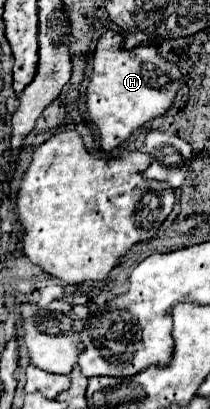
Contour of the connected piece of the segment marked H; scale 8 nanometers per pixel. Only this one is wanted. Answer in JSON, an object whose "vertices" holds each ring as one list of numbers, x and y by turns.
{"vertices":[[107,30,107,36,99,38,93,56,93,78,87,88,87,112,91,124,99,128,101,148,113,150,123,144,137,128,163,116,175,102,181,90,179,68,165,60,153,46,137,46,125,50,115,44,115,32]]}

